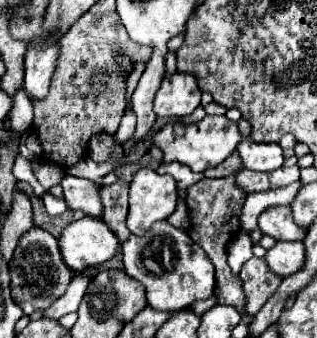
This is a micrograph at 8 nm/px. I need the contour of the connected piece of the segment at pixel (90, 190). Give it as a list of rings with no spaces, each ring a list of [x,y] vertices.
[[[66,174],[60,184],[64,190],[64,200],[72,210],[76,210],[76,212],[80,210],[88,216],[102,214],[102,198],[100,198],[102,186],[86,180],[86,178],[76,178],[70,174]]]

